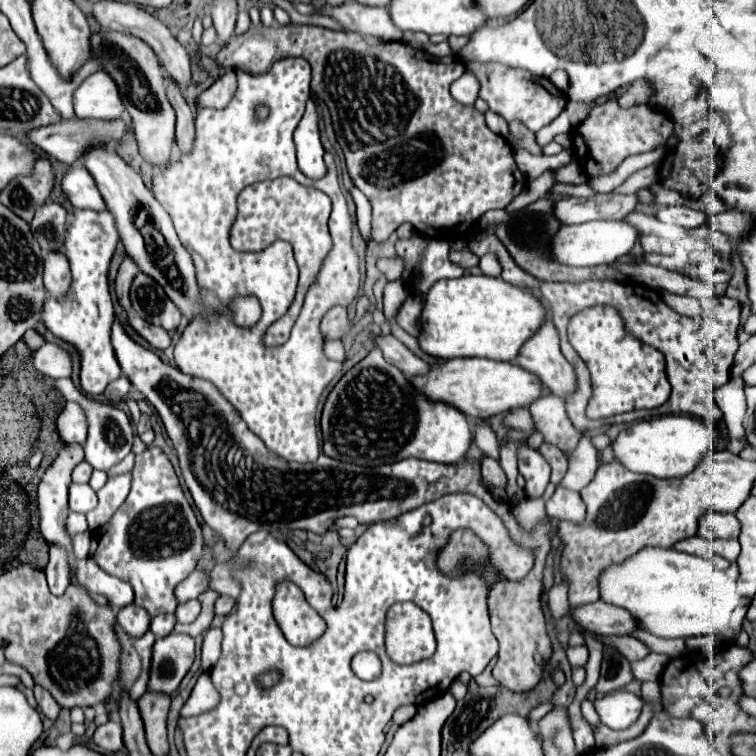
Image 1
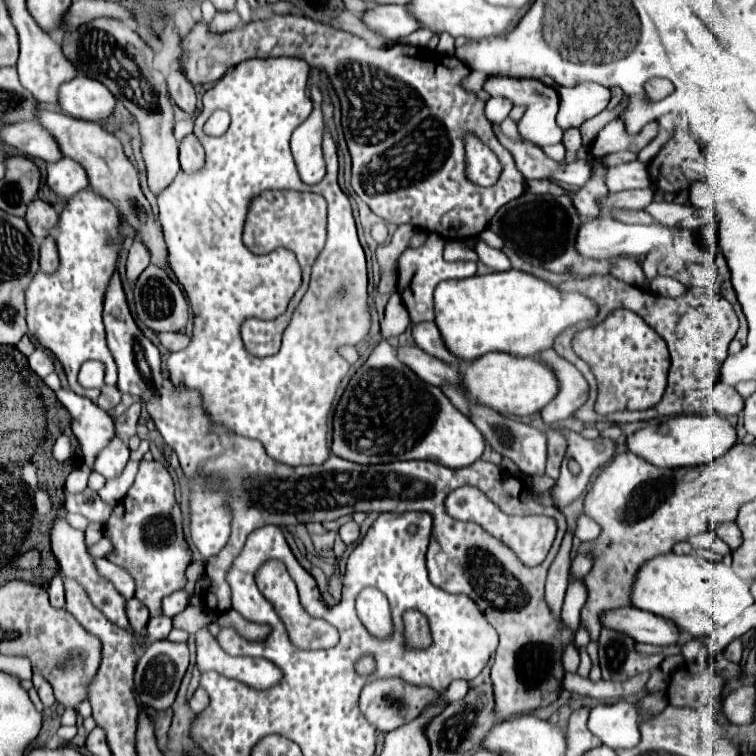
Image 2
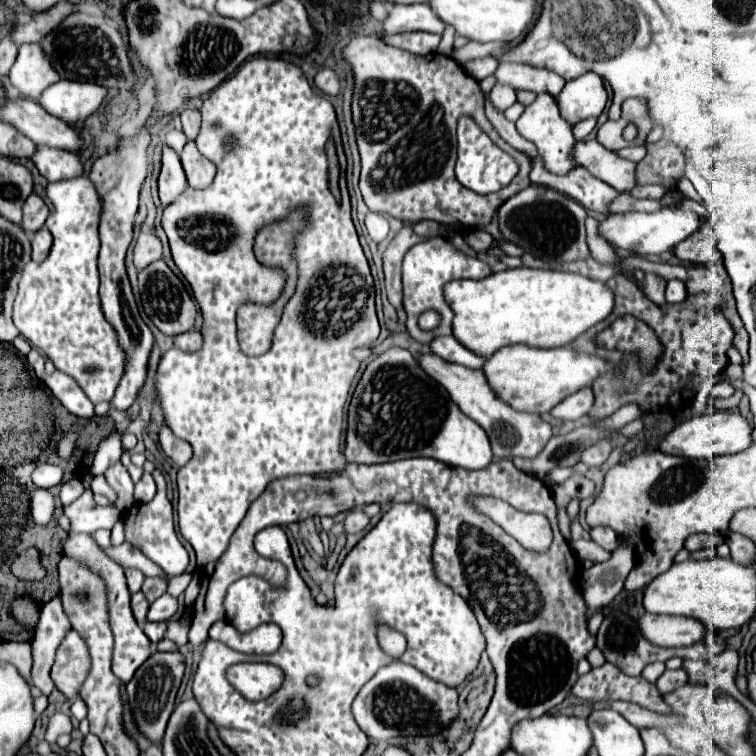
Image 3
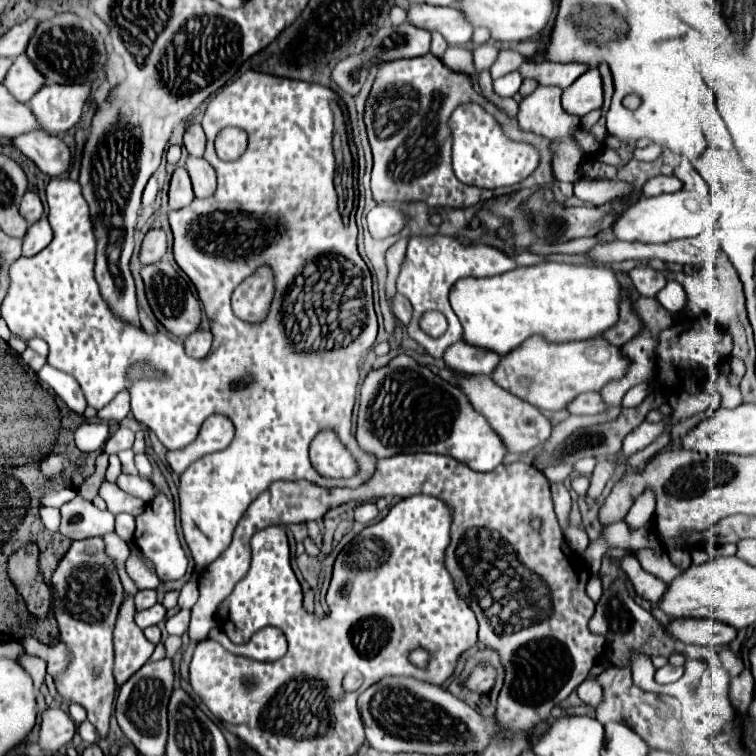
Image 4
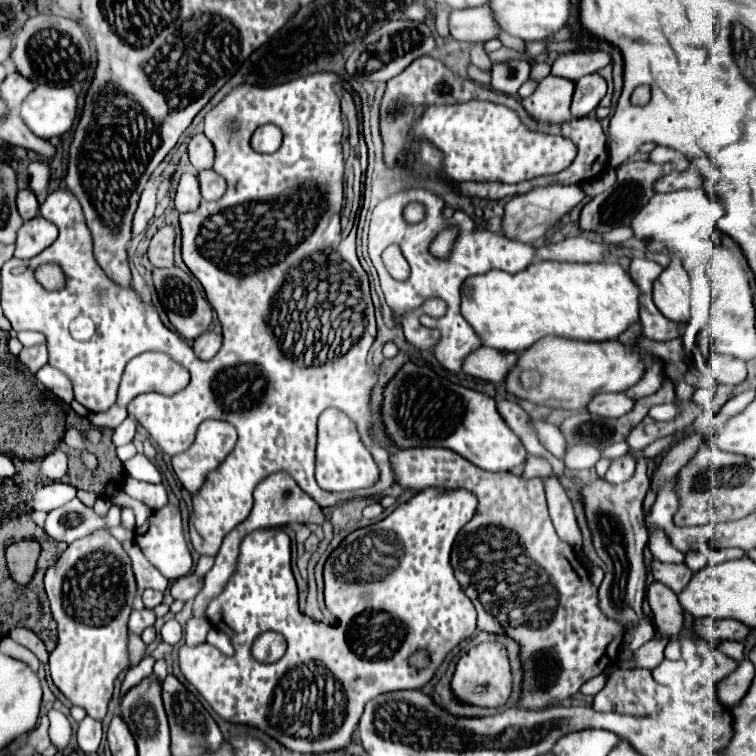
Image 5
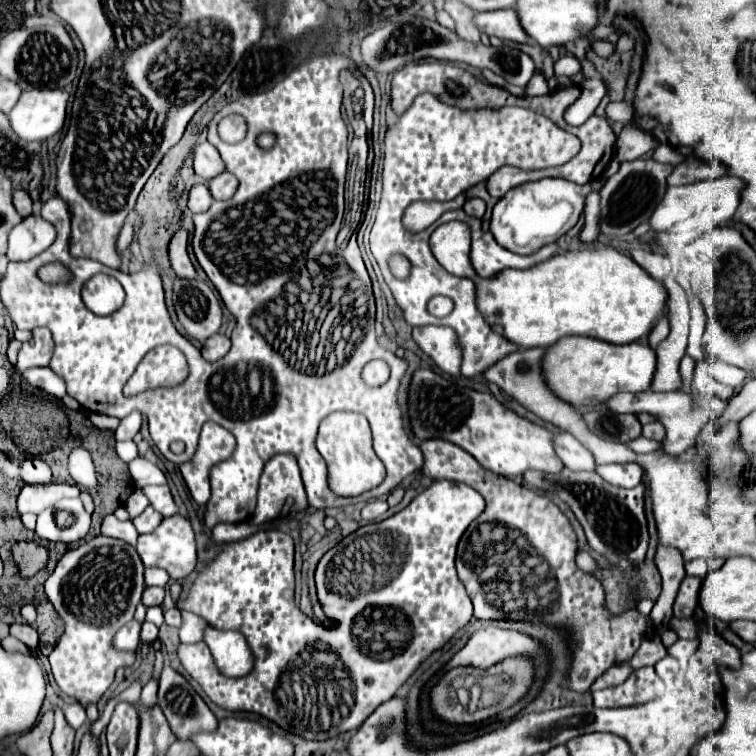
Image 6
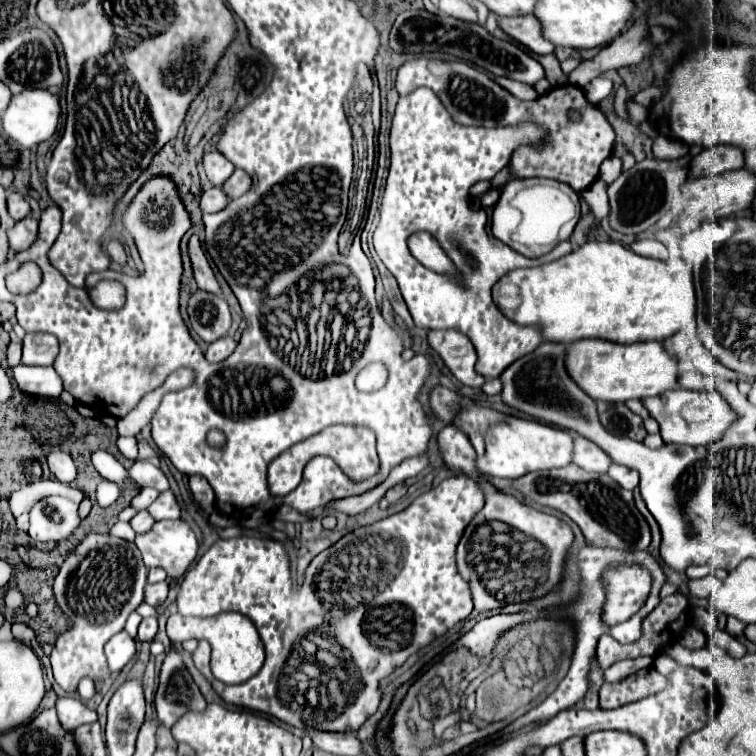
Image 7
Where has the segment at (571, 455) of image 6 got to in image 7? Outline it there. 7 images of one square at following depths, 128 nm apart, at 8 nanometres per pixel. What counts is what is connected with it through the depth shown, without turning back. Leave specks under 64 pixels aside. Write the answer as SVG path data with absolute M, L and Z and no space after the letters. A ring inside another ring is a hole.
M574 436L574 464L588 472L608 472L612 460L608 460L608 454L600 446L592 444L592 440Z

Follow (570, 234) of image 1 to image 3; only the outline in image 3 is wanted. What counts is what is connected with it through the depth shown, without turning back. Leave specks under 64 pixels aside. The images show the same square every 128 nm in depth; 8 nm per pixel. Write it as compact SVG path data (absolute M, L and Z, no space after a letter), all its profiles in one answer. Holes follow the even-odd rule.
M684 198L682 202L674 204L662 204L656 212L624 212L624 214L610 214L600 224L600 234L616 248L630 250L638 256L648 254L662 254L670 248L674 248L678 242L688 238L692 232L700 228L700 224L708 222L708 210L694 200Z

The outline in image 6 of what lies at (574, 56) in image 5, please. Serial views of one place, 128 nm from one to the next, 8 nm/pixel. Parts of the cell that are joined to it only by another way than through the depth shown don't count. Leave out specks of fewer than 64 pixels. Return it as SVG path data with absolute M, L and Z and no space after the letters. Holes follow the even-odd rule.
M562 56L560 60L556 60L554 70L558 76L572 76L576 74L576 58L574 56Z

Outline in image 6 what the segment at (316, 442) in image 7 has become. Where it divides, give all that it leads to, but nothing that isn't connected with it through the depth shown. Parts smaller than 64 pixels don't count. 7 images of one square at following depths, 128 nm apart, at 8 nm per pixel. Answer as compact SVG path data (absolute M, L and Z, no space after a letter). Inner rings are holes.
M276 454L267 462L259 481L257 504L250 524L264 524L280 516L286 498L294 498L294 510L306 508L300 468L292 454Z

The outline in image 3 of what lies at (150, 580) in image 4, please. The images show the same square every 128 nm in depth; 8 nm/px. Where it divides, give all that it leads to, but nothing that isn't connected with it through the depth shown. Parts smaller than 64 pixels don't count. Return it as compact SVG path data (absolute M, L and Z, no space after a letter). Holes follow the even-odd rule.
M126 568L124 574L126 574L126 580L128 580L128 590L130 590L132 594L138 592L138 590L142 588L146 576L144 576L140 570L136 570L136 568Z

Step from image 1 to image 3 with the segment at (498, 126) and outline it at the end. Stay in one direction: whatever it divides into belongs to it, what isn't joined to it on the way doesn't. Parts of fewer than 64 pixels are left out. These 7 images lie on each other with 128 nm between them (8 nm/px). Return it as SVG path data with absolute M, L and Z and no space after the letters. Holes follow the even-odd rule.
M496 84L490 92L490 100L498 110L506 110L516 102L516 90L510 84Z

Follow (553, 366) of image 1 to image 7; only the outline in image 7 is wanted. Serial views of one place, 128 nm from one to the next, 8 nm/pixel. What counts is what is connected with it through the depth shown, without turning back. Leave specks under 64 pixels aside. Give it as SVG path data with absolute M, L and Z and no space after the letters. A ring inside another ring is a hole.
M680 388L680 390L664 392L664 396L654 396L642 402L648 408L650 416L656 418L656 422L660 424L660 434L668 444L688 444L688 446L712 444L720 440L728 430L728 426L736 422L736 412L732 412L724 396L720 396L720 392L716 390L692 392Z

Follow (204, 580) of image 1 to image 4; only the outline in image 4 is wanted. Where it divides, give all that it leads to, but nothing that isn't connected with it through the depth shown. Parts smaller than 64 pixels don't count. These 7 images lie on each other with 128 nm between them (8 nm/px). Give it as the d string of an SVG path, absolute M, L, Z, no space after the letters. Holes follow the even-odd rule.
M158 602L158 604L154 604L152 608L148 608L148 610L140 610L140 612L136 612L136 624L144 630L144 628L148 628L148 626L154 626L154 624L158 624L158 622L162 622L166 618L166 608Z

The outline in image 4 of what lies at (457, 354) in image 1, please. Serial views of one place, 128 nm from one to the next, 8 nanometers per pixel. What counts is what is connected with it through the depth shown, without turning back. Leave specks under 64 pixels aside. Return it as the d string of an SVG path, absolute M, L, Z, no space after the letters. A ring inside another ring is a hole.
M540 262L528 268L514 268L492 278L460 278L450 290L450 304L464 326L464 340L498 354L516 350L532 334L544 336L548 342L588 340L604 334L618 322L622 290L610 268L578 266L564 262Z

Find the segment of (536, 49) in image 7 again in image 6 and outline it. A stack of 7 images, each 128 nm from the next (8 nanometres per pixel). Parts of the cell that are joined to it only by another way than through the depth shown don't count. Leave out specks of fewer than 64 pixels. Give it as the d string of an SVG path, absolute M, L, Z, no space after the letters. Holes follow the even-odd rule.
M512 8L506 10L494 10L494 12L482 12L474 18L476 26L486 32L488 36L498 36L502 40L512 42L530 42L530 36L524 34L524 28L520 28L520 18Z

